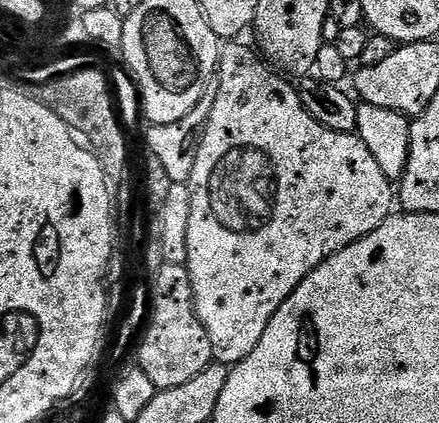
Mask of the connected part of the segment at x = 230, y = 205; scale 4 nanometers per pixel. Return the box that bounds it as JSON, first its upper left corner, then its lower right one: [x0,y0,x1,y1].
[184,43,395,367]

